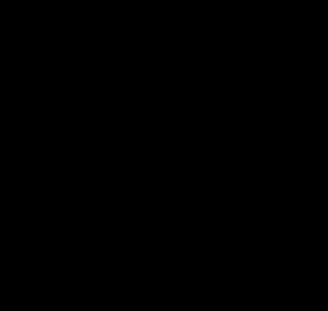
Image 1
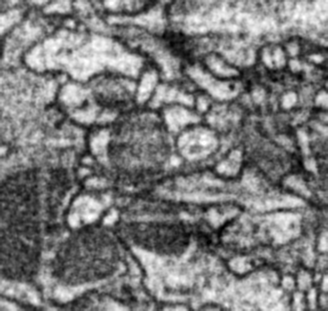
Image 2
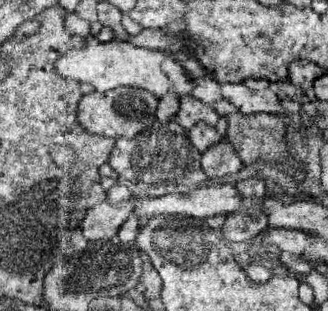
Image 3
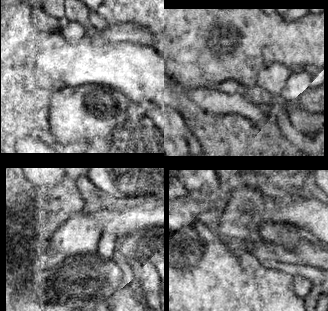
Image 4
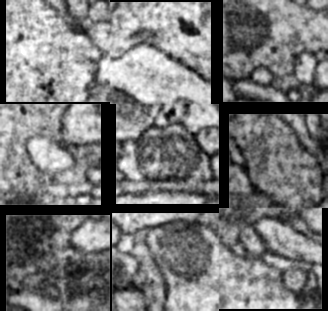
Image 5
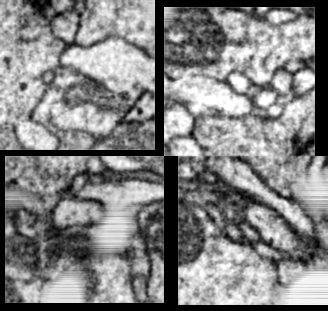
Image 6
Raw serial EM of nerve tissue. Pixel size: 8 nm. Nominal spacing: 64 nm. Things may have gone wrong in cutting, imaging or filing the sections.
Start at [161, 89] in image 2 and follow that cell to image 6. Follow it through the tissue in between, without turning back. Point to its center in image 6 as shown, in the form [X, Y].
[176, 121]

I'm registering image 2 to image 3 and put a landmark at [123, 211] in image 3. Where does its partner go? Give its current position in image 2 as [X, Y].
[104, 202]

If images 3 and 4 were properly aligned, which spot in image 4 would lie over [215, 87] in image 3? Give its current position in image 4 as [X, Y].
[180, 91]

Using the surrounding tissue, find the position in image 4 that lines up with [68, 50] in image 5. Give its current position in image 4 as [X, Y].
[42, 50]

